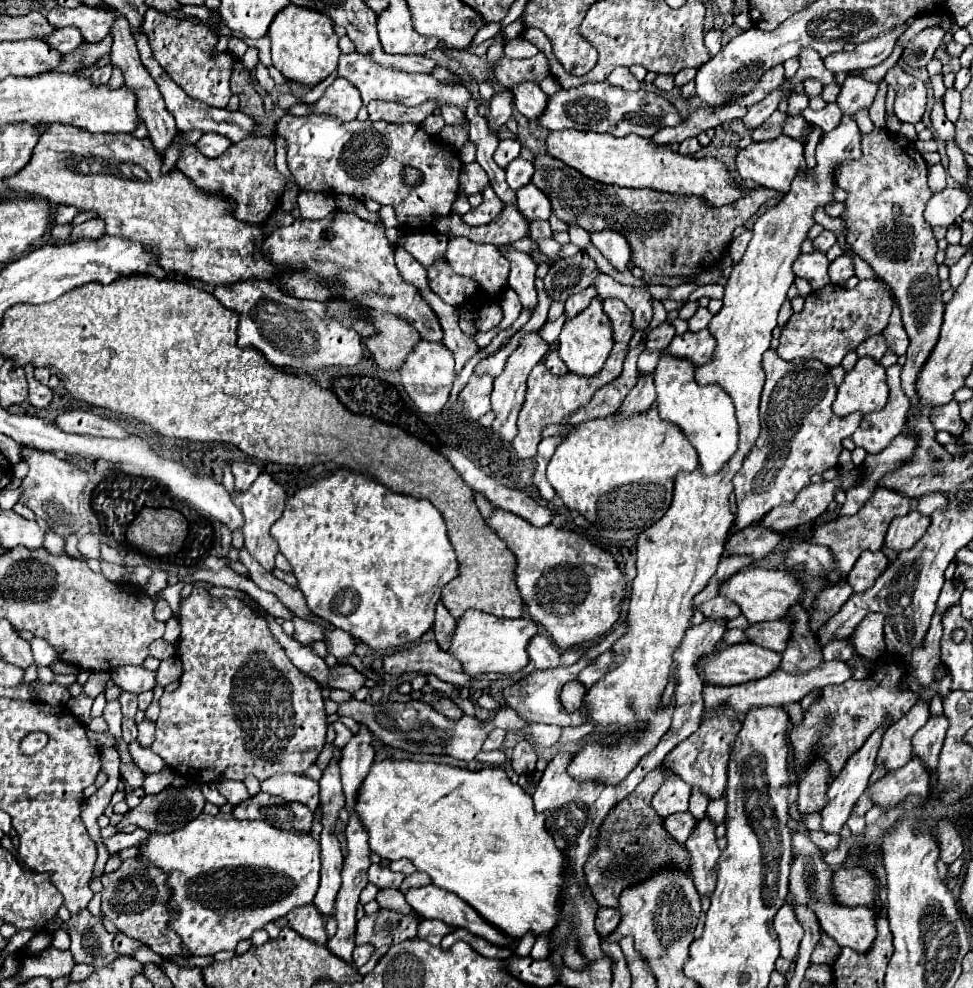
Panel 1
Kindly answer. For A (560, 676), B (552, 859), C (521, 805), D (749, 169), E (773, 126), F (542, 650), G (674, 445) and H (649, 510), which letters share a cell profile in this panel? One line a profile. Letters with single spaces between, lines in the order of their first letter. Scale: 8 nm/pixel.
A
B C
D
E
F
G H

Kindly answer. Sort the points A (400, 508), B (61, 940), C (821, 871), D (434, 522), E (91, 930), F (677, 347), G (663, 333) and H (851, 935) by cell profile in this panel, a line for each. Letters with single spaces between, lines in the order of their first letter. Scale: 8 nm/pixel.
A D
B
C H
E
F
G

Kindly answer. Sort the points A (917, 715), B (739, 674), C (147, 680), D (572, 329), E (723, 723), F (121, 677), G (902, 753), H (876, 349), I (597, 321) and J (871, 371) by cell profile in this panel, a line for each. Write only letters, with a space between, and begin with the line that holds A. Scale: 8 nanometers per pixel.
A G
B
C F
D I
E
H
J

